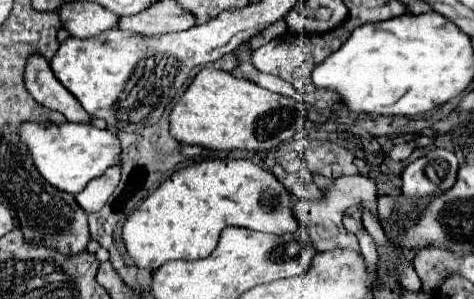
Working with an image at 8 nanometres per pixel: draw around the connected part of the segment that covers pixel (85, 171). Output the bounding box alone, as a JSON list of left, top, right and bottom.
[20,123,122,193]

